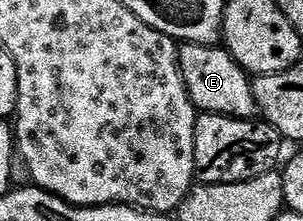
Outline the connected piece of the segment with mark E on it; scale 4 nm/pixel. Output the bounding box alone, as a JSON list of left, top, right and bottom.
[179,43,259,119]

